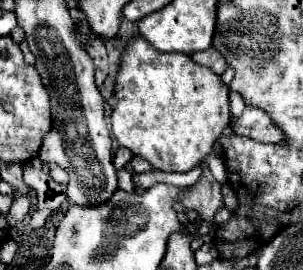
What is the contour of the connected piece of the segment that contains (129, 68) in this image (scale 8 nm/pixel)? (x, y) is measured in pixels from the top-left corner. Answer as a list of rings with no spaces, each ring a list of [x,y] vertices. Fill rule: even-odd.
[[[140,35],[132,37],[124,49],[116,77],[116,97],[118,103],[112,111],[114,137],[122,147],[128,147],[134,155],[146,159],[160,171],[190,171],[210,155],[212,145],[230,127],[228,85],[222,83],[220,75],[212,73],[208,67],[196,65],[184,53],[162,53]]]

